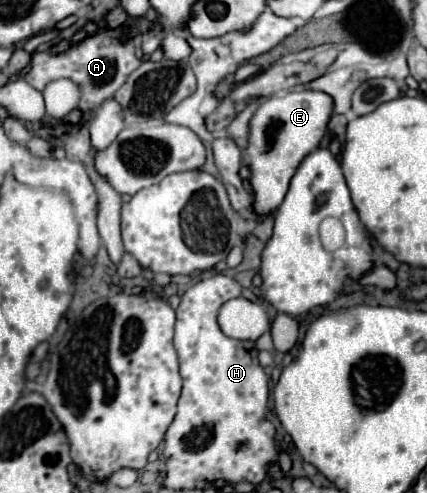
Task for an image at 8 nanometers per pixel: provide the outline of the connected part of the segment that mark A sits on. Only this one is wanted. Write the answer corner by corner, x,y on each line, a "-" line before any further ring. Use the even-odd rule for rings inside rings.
103,31
95,37
89,37
87,41
79,43
79,45
71,47
67,53
53,55
49,51
41,51
41,53
33,55
31,71
25,75
25,81
31,87
35,87
37,91
43,91
49,81
67,77
67,79
75,81
81,89
81,101
79,101
81,111
91,113
91,109
95,109
95,105
99,105
99,101
103,101
103,97
111,97
139,65
141,65
141,59
135,55
133,41
119,43
117,31

